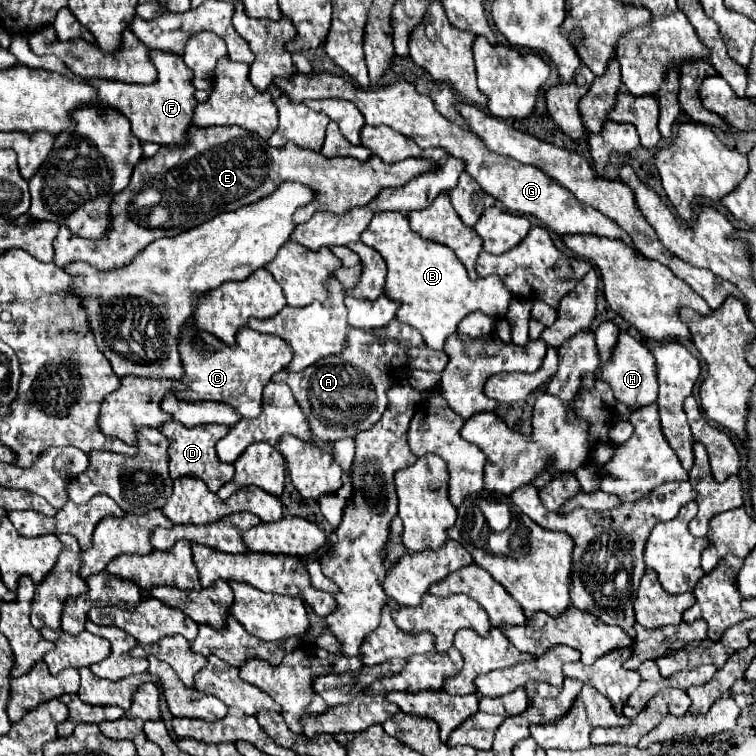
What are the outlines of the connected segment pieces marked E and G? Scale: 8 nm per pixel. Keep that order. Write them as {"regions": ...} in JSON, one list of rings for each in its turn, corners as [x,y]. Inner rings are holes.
{"regions":[[[[235,126],[191,128],[191,144],[179,150],[181,152],[159,148],[153,158],[139,160],[133,170],[131,184],[119,192],[115,204],[111,204],[111,212],[115,212],[115,226],[111,228],[111,236],[107,236],[107,240],[83,240],[71,236],[71,232],[61,226],[59,236],[55,238],[55,264],[65,266],[67,262],[81,260],[103,272],[123,268],[131,264],[131,260],[153,240],[177,236],[221,212],[231,212],[265,198],[285,180],[305,184],[319,194],[309,206],[295,212],[295,224],[303,224],[315,212],[333,212],[335,216],[341,216],[353,208],[367,206],[383,188],[401,188],[411,178],[441,168],[439,162],[423,158],[383,164],[377,156],[371,156],[367,162],[359,162],[355,158],[325,158],[319,152],[305,150],[295,144],[271,148],[259,134]],[[151,184],[159,184],[159,188],[167,192],[167,200],[161,200],[161,204],[151,210],[133,210],[135,196],[145,188],[151,188]]],[[[327,72],[313,74],[313,76],[301,76],[293,74],[291,80],[275,80],[275,84],[293,100],[293,102],[303,102],[307,98],[343,98],[351,100],[359,112],[363,114],[365,122],[369,126],[389,126],[395,132],[411,138],[419,148],[445,148],[449,156],[459,158],[465,162],[465,170],[481,184],[481,188],[491,194],[493,198],[501,200],[503,206],[507,206],[511,212],[521,212],[521,214],[531,214],[539,218],[545,228],[565,236],[565,234],[595,234],[595,236],[605,236],[611,240],[621,240],[629,244],[637,254],[639,250],[631,244],[629,234],[619,228],[611,218],[603,216],[591,206],[585,206],[579,202],[567,188],[559,186],[555,180],[551,180],[549,174],[543,170],[521,164],[509,156],[499,156],[491,152],[485,142],[473,134],[469,128],[461,128],[453,124],[449,118],[445,118],[441,112],[437,112],[433,100],[429,96],[419,94],[413,84],[409,82],[395,82],[385,88],[371,88],[363,90],[357,88],[353,82],[341,78],[341,76],[331,76]]]]}

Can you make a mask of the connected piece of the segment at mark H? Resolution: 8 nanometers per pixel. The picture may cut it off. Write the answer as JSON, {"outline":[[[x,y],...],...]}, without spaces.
{"outline":[[[619,332],[617,344],[611,352],[611,358],[603,366],[599,366],[595,376],[599,376],[601,382],[609,384],[615,398],[625,406],[631,406],[631,404],[647,406],[647,404],[657,400],[657,364],[655,364],[655,358],[647,346],[643,346],[639,340],[635,340],[627,332]]]}

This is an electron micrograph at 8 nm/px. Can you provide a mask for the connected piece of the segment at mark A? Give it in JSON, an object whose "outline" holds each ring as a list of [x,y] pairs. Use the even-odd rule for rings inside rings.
{"outline":[[[397,318],[375,332],[351,328],[347,336],[347,348],[341,354],[323,358],[303,372],[283,370],[273,376],[273,382],[283,382],[291,388],[309,418],[311,432],[323,442],[353,438],[357,432],[373,428],[389,406],[387,390],[399,384],[407,372],[407,350],[425,346],[423,336]]]}

